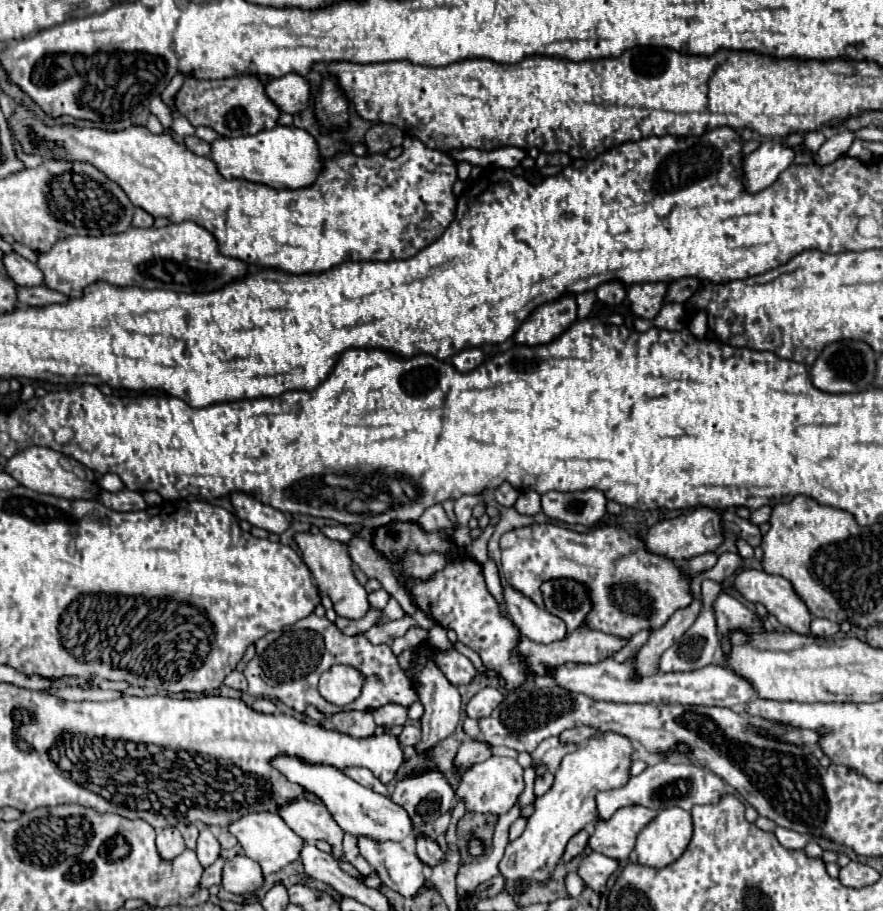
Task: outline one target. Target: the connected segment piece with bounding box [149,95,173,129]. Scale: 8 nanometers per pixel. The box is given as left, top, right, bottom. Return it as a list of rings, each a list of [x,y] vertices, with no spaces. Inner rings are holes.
[[[156,95],[150,99],[149,109],[151,113],[154,113],[160,121],[160,123],[167,129],[171,128],[172,116],[169,107],[161,100],[161,97]]]

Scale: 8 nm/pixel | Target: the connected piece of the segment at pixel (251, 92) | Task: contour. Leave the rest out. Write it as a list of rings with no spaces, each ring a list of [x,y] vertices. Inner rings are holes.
[[[252,73],[216,81],[196,79],[194,75],[188,75],[174,97],[174,105],[194,127],[206,125],[224,137],[256,135],[258,131],[274,129],[282,115],[282,111],[278,111],[278,107],[274,107],[274,101],[266,95],[264,83]]]

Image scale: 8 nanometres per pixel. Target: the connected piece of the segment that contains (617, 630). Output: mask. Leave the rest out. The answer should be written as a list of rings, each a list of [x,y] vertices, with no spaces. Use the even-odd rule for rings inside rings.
[[[534,523],[528,527],[518,527],[502,535],[502,575],[506,583],[526,595],[532,603],[542,607],[542,595],[538,591],[540,583],[546,579],[570,577],[588,585],[594,609],[586,617],[586,627],[598,629],[604,633],[612,633],[618,637],[632,637],[640,629],[660,629],[676,609],[686,607],[694,597],[688,591],[688,579],[680,573],[680,569],[666,557],[648,553],[640,539],[628,535],[618,527],[602,527],[592,533],[576,533],[566,527],[558,527],[552,523]]]

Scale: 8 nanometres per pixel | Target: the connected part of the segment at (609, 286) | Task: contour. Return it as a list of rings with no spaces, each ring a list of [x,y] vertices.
[[[610,281],[610,283],[604,283],[596,289],[596,297],[604,305],[620,305],[626,297],[626,287],[618,281]]]

